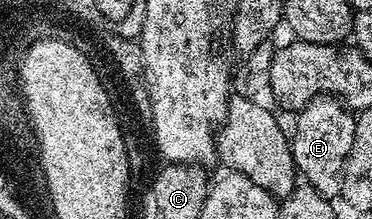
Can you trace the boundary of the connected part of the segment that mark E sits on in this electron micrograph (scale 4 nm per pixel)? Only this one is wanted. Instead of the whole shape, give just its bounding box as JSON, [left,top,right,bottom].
[290,94,356,198]

